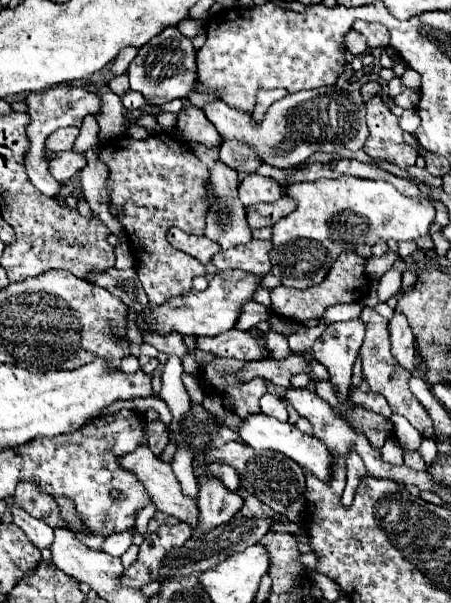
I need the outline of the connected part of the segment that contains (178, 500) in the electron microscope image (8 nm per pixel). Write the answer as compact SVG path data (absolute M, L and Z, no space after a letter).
M140 446L136 452L122 456L122 458L120 458L120 464L122 464L122 468L126 468L126 470L130 470L130 472L134 472L134 474L138 476L138 480L144 484L144 488L148 490L148 494L152 496L152 500L154 500L154 504L156 504L156 508L158 508L160 512L172 514L172 516L180 518L182 522L190 524L192 528L198 526L198 506L196 506L196 500L190 500L190 496L186 496L186 494L182 492L182 488L180 488L174 472L172 472L172 468L170 468L170 464L160 462L160 460L152 454L152 450L150 450L148 446Z

